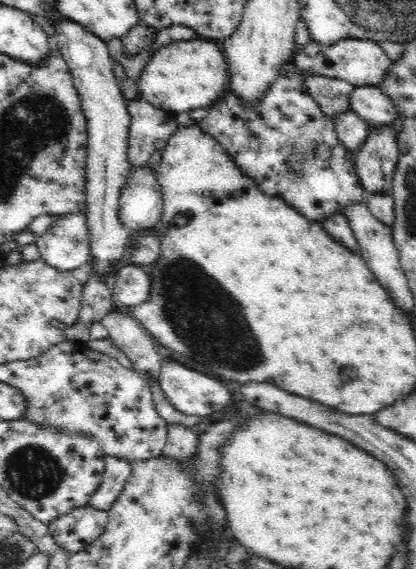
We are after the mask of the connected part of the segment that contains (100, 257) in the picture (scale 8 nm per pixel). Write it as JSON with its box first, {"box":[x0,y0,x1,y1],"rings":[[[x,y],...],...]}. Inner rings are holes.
{"box":[53,17,134,281],"rings":[[[60,17],[59,24],[54,27],[57,36],[53,37],[53,42],[61,50],[61,55],[69,67],[81,102],[81,110],[87,121],[88,151],[83,217],[89,231],[90,275],[110,281],[116,268],[128,259],[128,246],[134,234],[133,230],[119,220],[121,189],[132,170],[128,160],[130,114],[118,88],[117,67],[112,64],[106,42],[63,17]]]}

